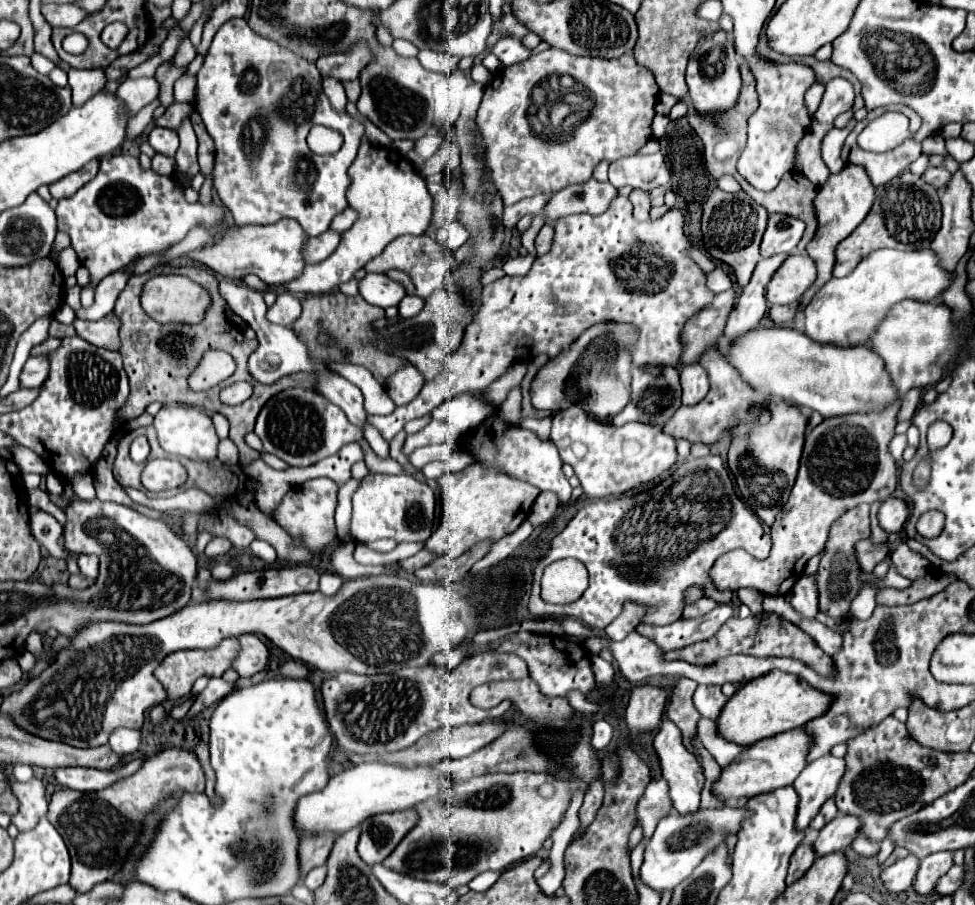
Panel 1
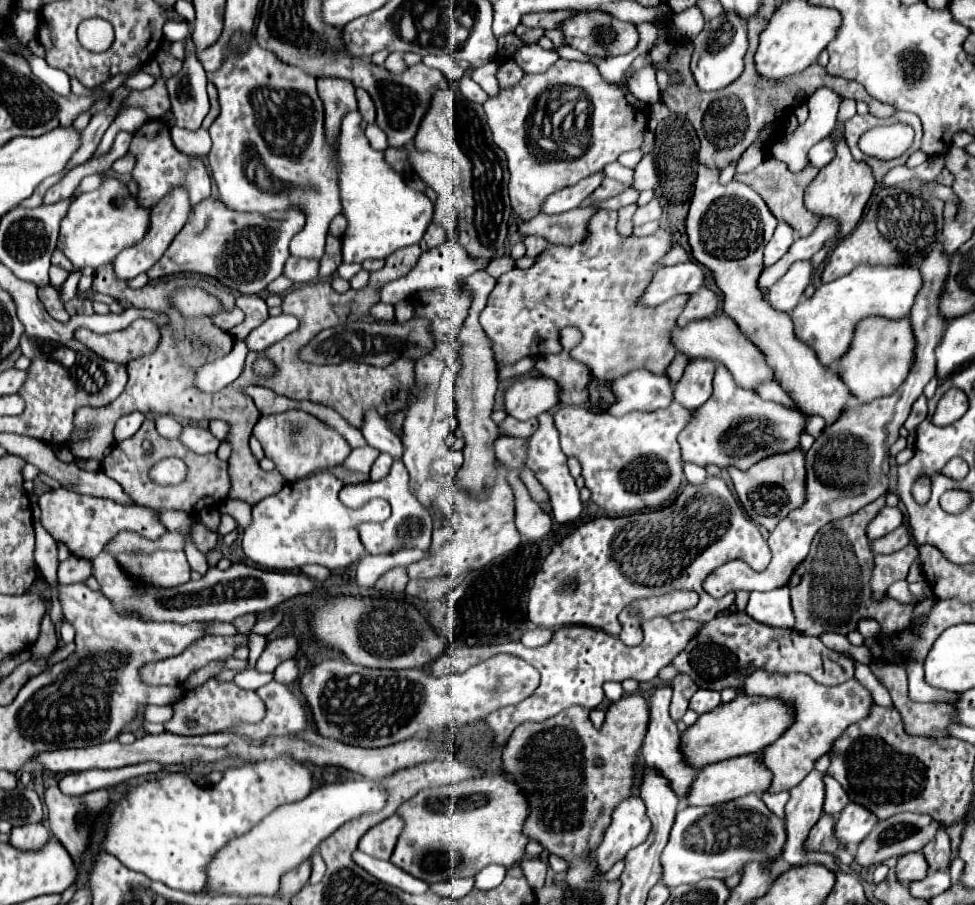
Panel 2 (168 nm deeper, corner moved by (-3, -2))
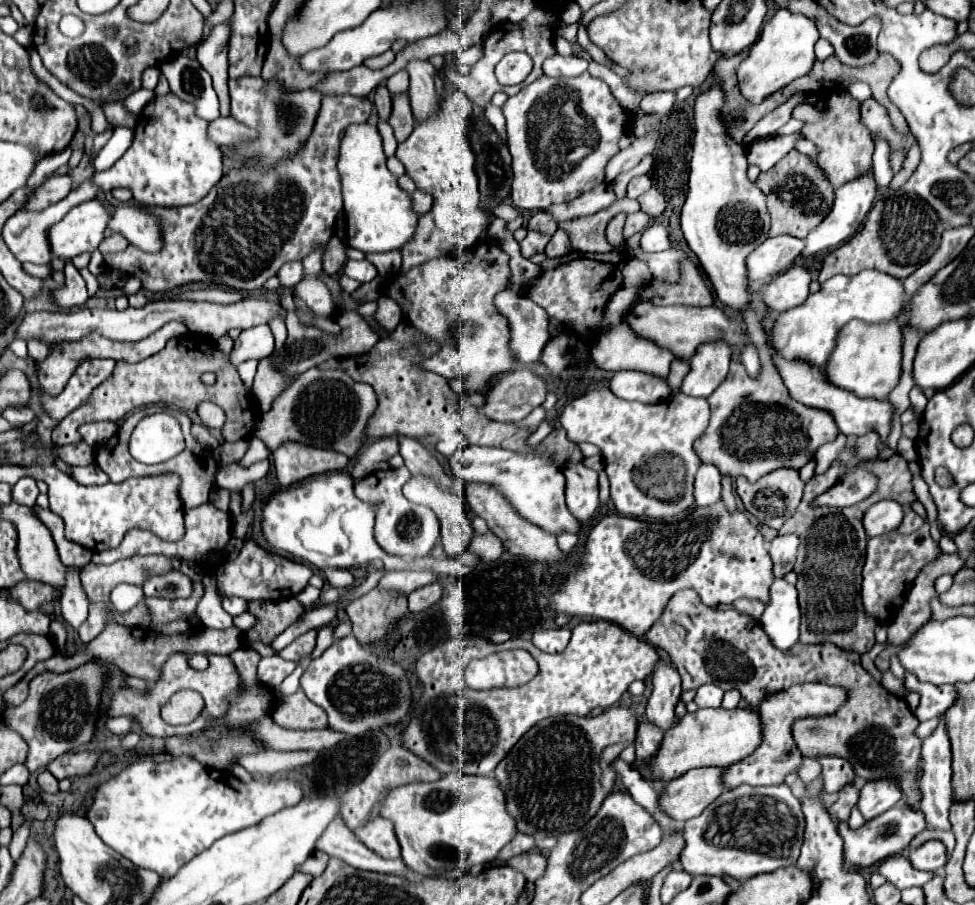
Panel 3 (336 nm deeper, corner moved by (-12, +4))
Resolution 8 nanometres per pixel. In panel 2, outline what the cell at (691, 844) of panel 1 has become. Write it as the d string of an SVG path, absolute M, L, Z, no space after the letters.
M746 795L728 803L712 805L712 807L682 807L676 815L674 827L670 831L670 841L662 851L662 877L660 881L666 887L678 887L684 883L696 883L704 877L726 879L732 873L740 871L746 861L764 861L778 857L782 845L786 841L784 821L772 815L758 795Z

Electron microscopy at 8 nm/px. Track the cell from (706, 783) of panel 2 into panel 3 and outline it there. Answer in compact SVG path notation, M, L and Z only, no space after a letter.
M719 767L689 769L685 775L665 785L665 791L661 791L657 797L659 809L677 823L697 817L723 793L721 773L723 769Z

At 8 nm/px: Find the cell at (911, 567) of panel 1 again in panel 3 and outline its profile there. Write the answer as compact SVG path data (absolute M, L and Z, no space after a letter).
M923 523L911 535L901 535L899 531L889 531L885 535L871 537L867 541L867 557L863 565L863 583L861 583L861 601L865 613L877 623L891 623L893 617L901 611L909 591L913 589L915 577L925 565L931 565L943 555L937 541L929 535L929 523Z

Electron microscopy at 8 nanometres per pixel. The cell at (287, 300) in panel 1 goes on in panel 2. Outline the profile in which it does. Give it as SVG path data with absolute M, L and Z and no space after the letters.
M280 313L278 317L268 317L262 325L258 325L250 335L248 335L248 349L250 351L264 351L272 343L284 339L288 333L296 331L300 321L294 315Z

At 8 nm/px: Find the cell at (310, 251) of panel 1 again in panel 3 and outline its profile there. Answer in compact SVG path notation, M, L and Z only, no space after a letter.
M301 261L285 263L281 267L281 271L277 271L277 279L279 279L281 287L293 287L293 285L297 285L297 281L301 281L301 277L303 277Z

